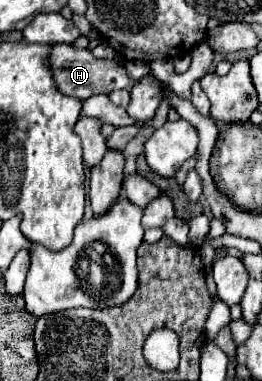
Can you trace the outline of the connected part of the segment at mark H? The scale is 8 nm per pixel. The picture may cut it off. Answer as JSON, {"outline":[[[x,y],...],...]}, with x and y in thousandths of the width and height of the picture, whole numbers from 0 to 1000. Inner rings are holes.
{"outline":[[[202,118],[187,139],[187,171],[202,186],[202,207],[218,218],[218,234],[240,249],[286,255],[286,260],[332,260],[370,244],[424,244],[439,234],[500,234],[515,213],[485,202],[485,186],[469,171],[447,171],[416,155],[363,155],[347,134],[332,129],[279,129],[271,118]]]}

